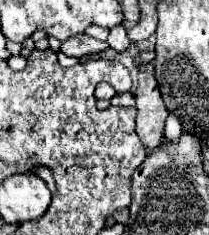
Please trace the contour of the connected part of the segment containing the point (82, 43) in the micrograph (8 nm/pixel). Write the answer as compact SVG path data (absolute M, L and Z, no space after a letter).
M79 34L77 38L71 38L69 42L63 42L63 44L61 44L61 52L63 52L65 56L75 56L75 58L99 54L99 52L105 52L107 48L109 48L107 42L95 40L95 38L85 36L85 34Z

